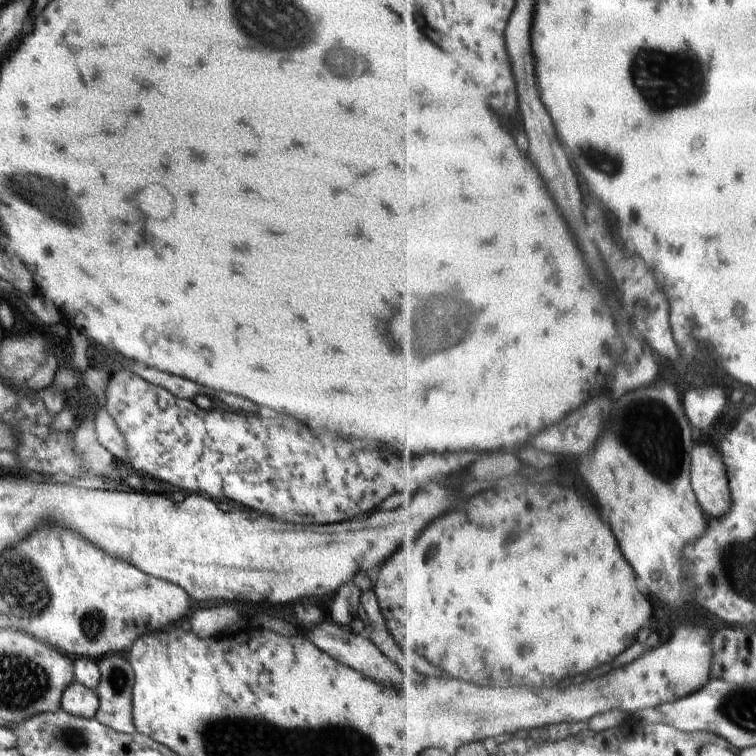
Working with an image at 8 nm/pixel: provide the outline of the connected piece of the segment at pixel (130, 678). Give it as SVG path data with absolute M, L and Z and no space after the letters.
M111 653L96 660L101 679L95 688L100 701L94 720L119 733L137 732L132 722L132 696L135 672L131 664Z

